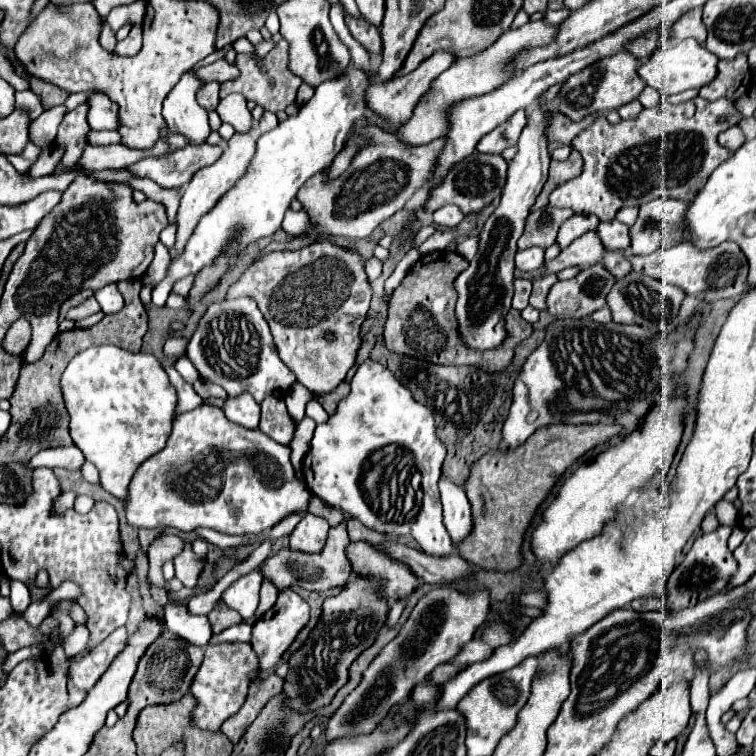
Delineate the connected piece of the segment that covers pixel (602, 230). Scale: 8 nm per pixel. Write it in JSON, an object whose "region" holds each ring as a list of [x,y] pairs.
{"region":[[[612,220],[612,222],[600,222],[600,226],[596,228],[598,238],[602,240],[602,246],[606,250],[628,250],[628,226]]]}

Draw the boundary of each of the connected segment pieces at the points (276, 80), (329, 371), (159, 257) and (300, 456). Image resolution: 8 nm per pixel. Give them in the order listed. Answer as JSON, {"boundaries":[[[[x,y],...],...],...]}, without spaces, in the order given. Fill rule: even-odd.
{"boundaries":[[[[284,40],[276,42],[274,48],[264,58],[252,58],[250,54],[236,54],[234,66],[240,70],[240,76],[236,80],[228,80],[228,82],[221,84],[220,98],[240,92],[246,100],[254,100],[264,110],[270,110],[270,112],[284,110],[288,104],[294,102],[296,90],[302,84],[300,78],[296,78],[294,74],[288,74],[286,58],[288,58],[288,42],[284,42]]],[[[330,240],[314,242],[312,246],[306,246],[304,250],[296,250],[292,254],[268,254],[268,258],[262,258],[260,262],[252,264],[240,278],[228,288],[228,298],[240,298],[250,296],[258,302],[260,312],[264,314],[278,354],[284,364],[292,364],[292,370],[296,364],[300,364],[300,382],[314,394],[332,392],[348,374],[348,370],[354,366],[358,348],[360,348],[360,328],[366,320],[372,288],[364,270],[364,260],[360,252],[352,246],[340,246]],[[326,334],[332,334],[332,340],[326,340]]],[[[158,244],[158,246],[156,246],[156,256],[154,256],[152,264],[148,266],[146,274],[142,276],[142,282],[144,282],[144,284],[150,284],[150,286],[154,286],[156,282],[160,282],[160,280],[166,276],[166,268],[168,268],[170,260],[172,260],[170,250],[168,250],[166,246]]],[[[307,416],[298,424],[294,438],[290,443],[291,463],[295,471],[302,468],[304,456],[309,450],[309,444],[316,428],[316,423]]]]}

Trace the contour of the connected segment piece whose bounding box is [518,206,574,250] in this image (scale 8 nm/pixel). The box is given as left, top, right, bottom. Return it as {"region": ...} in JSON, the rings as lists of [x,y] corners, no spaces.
{"region":[[[546,206],[546,208],[534,210],[528,216],[528,220],[526,220],[524,234],[518,240],[518,248],[522,248],[522,250],[528,248],[528,246],[548,248],[550,244],[556,242],[558,228],[570,216],[574,216],[574,212],[568,210],[568,208],[552,208],[552,206]]]}

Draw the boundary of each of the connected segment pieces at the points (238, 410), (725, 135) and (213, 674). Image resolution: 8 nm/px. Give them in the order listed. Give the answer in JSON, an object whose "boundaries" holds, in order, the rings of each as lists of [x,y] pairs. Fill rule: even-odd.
{"boundaries":[[[[248,392],[236,398],[226,398],[222,410],[230,422],[244,428],[256,428],[260,422],[260,406]]],[[[732,126],[732,128],[728,128],[726,132],[722,132],[718,136],[718,144],[728,148],[730,152],[734,152],[744,144],[744,134],[742,134],[742,130],[738,126]]],[[[222,642],[208,644],[204,648],[204,662],[192,682],[192,694],[196,694],[196,706],[192,710],[190,724],[208,732],[218,732],[222,722],[234,716],[248,694],[250,680],[258,676],[256,654],[248,642]]]]}

